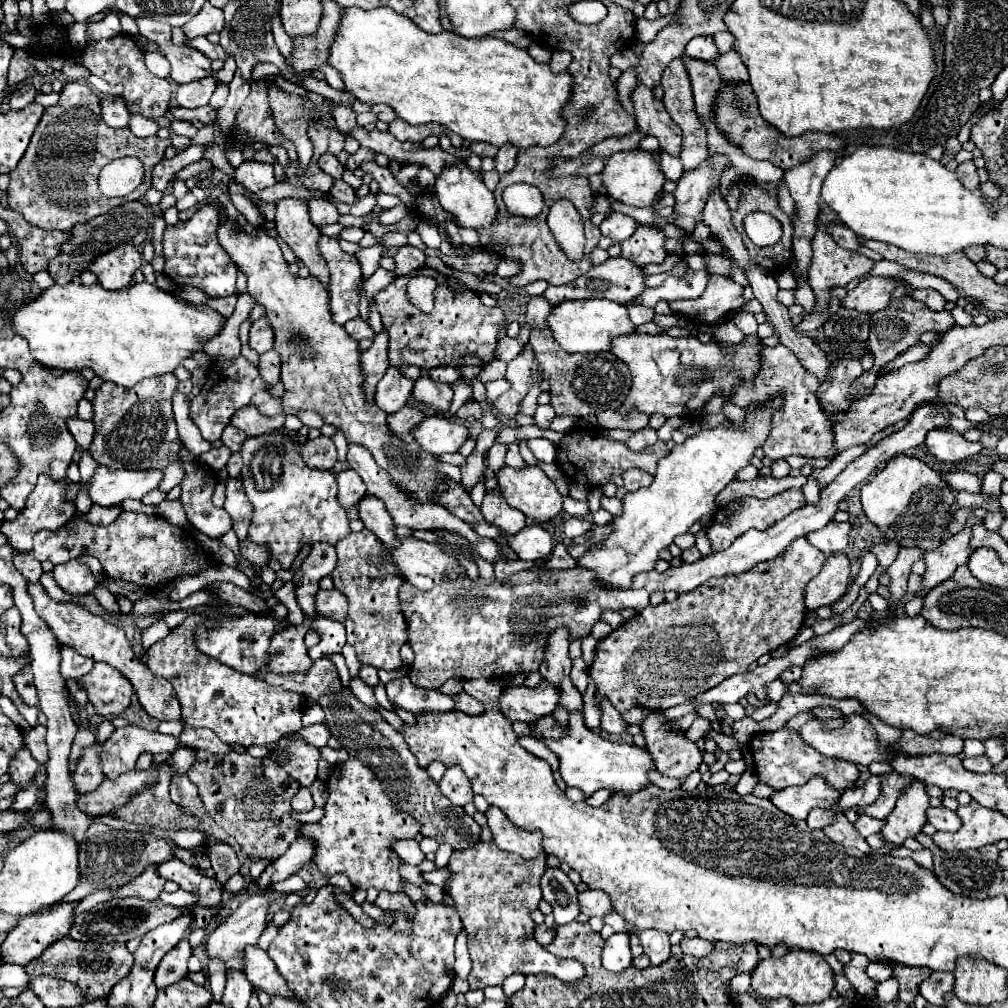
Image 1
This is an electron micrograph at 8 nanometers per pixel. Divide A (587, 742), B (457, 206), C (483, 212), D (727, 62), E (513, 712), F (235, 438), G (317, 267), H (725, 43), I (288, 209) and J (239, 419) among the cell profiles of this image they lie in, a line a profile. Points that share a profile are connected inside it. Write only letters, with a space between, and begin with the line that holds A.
A
B C
D
E
F
G I
H
J

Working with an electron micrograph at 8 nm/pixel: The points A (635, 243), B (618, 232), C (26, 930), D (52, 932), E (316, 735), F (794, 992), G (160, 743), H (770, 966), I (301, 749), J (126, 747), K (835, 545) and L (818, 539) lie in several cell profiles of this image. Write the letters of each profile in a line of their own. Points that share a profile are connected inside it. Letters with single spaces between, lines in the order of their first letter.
A
B
C D
E
F H
G J
I
K L

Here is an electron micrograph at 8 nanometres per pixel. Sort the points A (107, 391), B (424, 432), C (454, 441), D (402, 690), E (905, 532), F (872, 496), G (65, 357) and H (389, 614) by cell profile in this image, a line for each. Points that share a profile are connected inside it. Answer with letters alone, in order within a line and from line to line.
A
B C
D
E F
G
H

